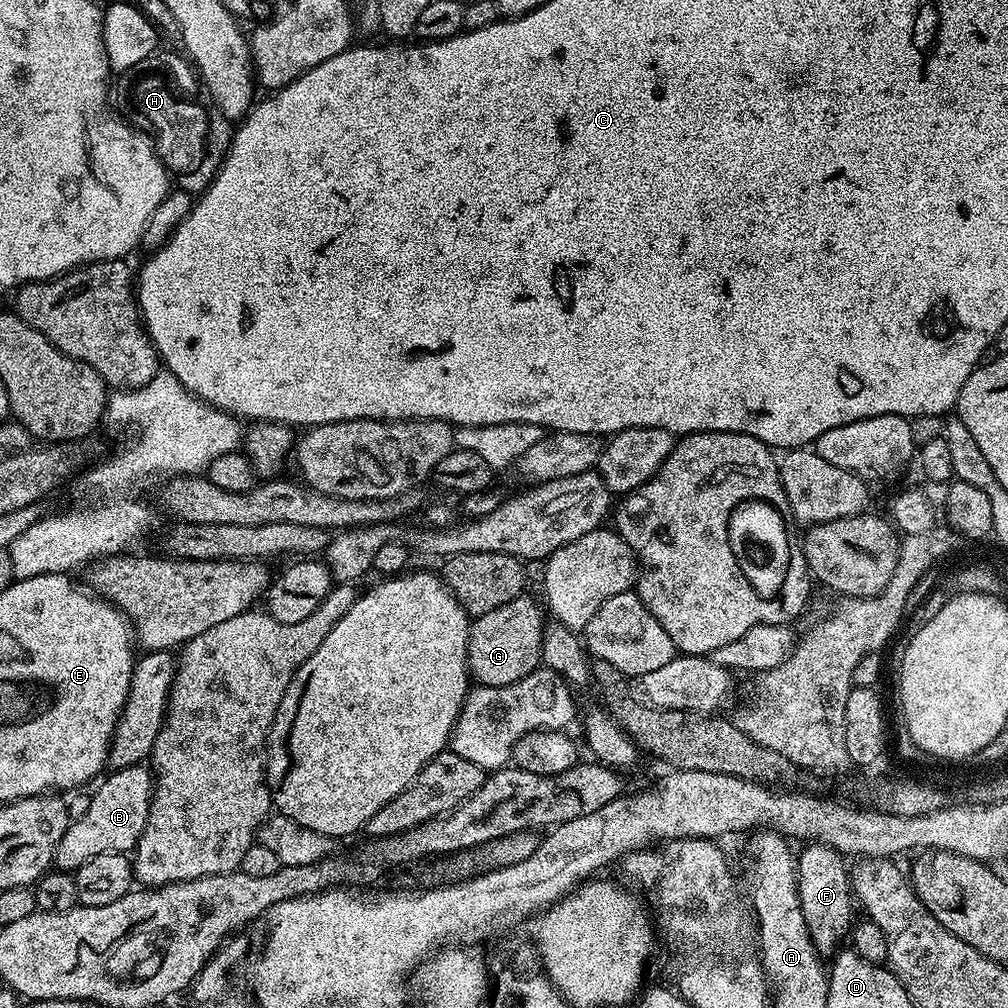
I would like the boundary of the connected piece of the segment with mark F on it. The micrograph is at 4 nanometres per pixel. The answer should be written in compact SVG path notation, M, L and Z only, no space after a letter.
M808 842L796 856L796 893L806 918L806 930L821 957L828 958L841 947L840 939L853 927L854 893L845 857L829 844Z

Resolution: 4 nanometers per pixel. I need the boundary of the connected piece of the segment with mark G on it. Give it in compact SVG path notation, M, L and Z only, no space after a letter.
M521 594L506 606L475 617L468 629L468 671L480 686L510 686L541 667L546 612L534 597Z

